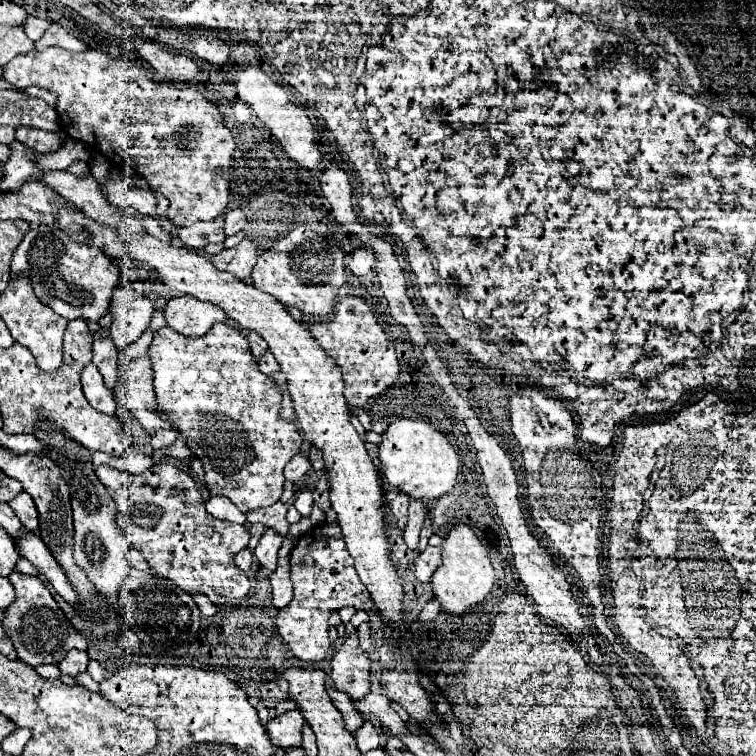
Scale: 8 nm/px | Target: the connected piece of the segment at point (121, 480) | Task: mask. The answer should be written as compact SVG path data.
M97 466L97 468L95 468L95 474L97 474L97 478L99 478L109 490L117 490L117 488L121 488L123 484L129 482L129 474L127 474L127 472L121 472L121 470L111 468L111 466Z

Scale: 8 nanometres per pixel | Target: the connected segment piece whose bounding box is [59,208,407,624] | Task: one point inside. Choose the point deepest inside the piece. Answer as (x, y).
(315, 382)

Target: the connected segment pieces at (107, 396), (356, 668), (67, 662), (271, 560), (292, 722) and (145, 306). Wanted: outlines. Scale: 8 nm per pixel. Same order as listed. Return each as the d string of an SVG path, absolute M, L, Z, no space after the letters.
M87 364L87 368L81 370L81 388L83 388L83 394L85 394L87 402L95 410L99 410L103 414L115 414L113 392L105 388L103 378L93 364Z
M349 634L337 654L331 660L331 686L349 694L351 698L361 698L369 694L369 656L359 648L357 634Z
M69 650L67 656L59 662L59 670L67 676L77 676L81 672L87 670L87 662L89 662L89 656L87 652L81 652L81 650Z
M265 528L257 548L255 548L255 556L261 562L263 568L267 568L269 572L273 572L277 568L277 552L281 546L283 538L273 530L273 528Z
M299 710L285 712L285 714L271 718L265 726L265 732L275 746L281 746L281 748L301 746L301 728L303 728L301 724L303 722L305 720Z
M119 284L111 298L111 326L113 342L119 350L135 342L143 330L149 326L153 314L153 304L143 294L135 292L133 286Z

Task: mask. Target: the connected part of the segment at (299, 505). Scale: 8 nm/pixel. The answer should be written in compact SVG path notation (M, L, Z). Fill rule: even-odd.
M301 492L297 496L297 500L293 502L293 506L303 514L303 516L309 516L311 514L311 508L313 508L313 496L311 492Z

